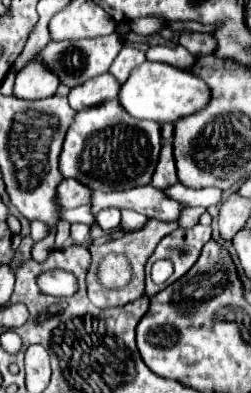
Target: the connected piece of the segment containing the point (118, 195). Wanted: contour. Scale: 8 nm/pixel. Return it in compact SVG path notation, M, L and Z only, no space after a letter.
M142 186L134 190L124 190L124 192L92 192L90 196L90 212L96 216L100 210L106 208L130 208L134 212L140 212L148 218L162 220L162 222L174 222L178 220L180 210L184 208L182 204L166 198L160 190L154 186Z

